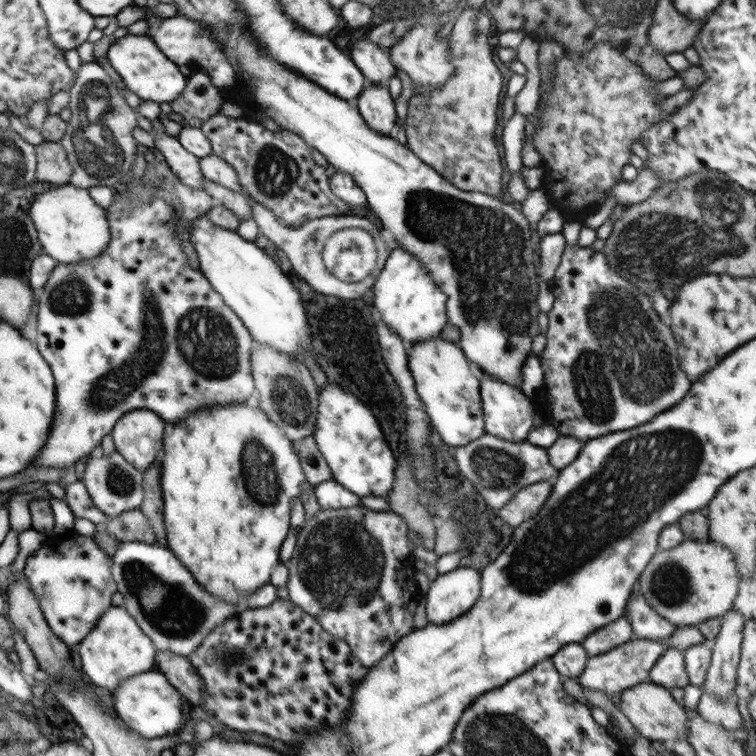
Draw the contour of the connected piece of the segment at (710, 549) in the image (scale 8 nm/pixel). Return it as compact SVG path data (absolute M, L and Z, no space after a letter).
M684 540L680 546L676 546L672 550L658 552L646 565L638 581L640 582L639 592L644 595L646 602L662 618L678 627L684 625L697 626L711 618L723 616L725 612L733 608L736 595L739 593L739 574L733 552L712 540L702 540L702 542Z

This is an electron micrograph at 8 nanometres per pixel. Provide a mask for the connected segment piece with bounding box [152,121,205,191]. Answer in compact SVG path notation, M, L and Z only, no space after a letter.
M152 121L152 131L155 147L164 155L174 174L184 184L205 191L199 158L188 152L175 136L168 134L161 122Z

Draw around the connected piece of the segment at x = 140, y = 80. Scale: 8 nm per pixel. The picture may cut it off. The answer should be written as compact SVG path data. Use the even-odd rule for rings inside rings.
M128 33L110 45L107 57L123 78L128 91L132 91L142 101L173 102L182 95L187 85L188 76L182 74L180 67L171 61L148 35Z

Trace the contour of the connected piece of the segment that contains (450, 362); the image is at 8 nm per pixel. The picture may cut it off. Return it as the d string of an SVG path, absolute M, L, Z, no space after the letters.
M435 337L414 343L408 358L408 370L415 381L417 393L432 428L446 444L465 446L485 434L481 399L481 381L478 373L462 349L451 340Z

